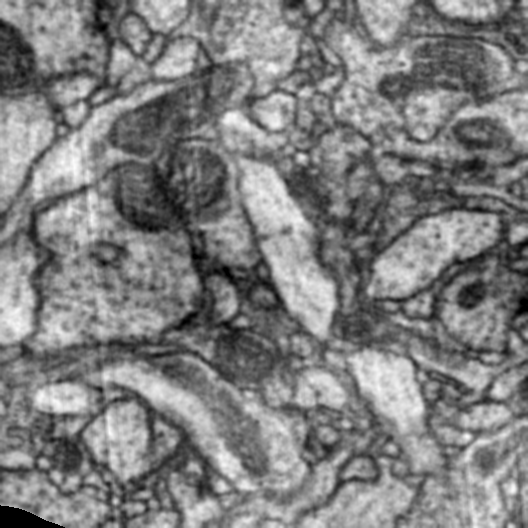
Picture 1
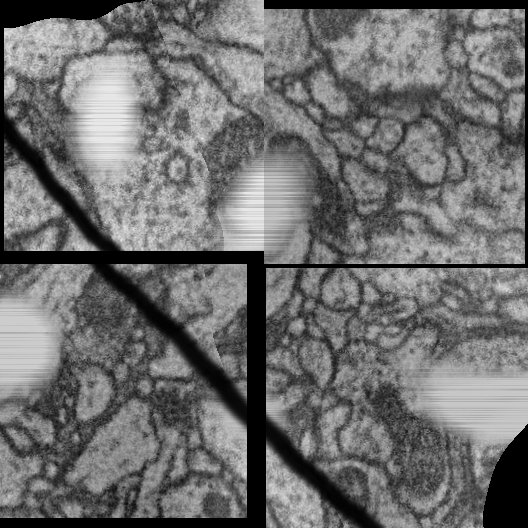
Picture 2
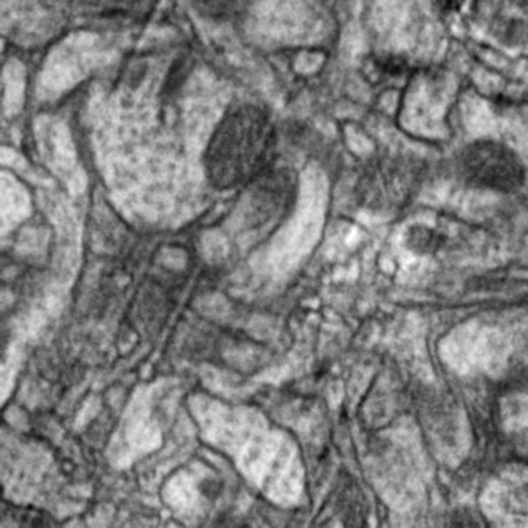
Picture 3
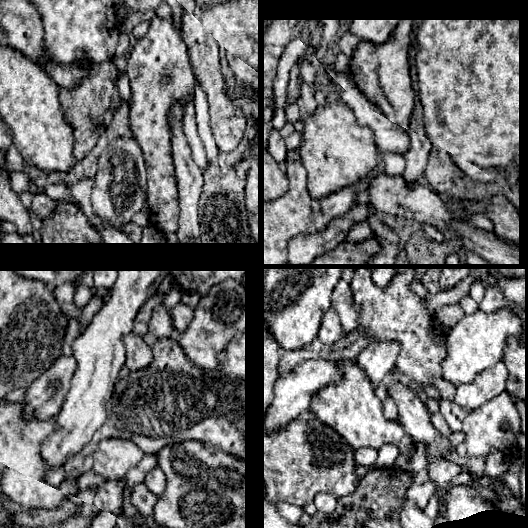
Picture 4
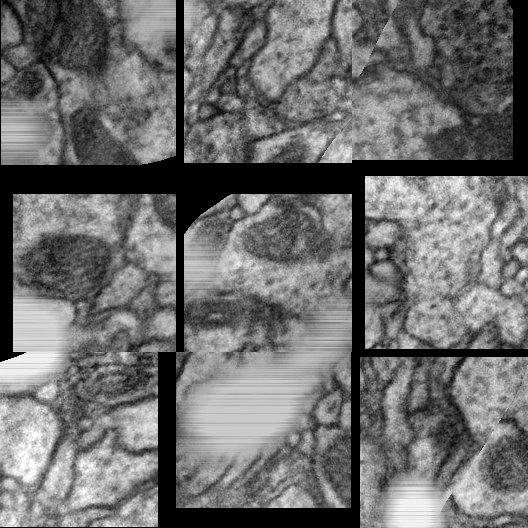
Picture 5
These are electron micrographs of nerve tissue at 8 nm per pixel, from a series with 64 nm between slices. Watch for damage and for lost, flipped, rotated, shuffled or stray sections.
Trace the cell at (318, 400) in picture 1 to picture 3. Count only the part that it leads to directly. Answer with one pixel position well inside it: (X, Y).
(88, 409)

